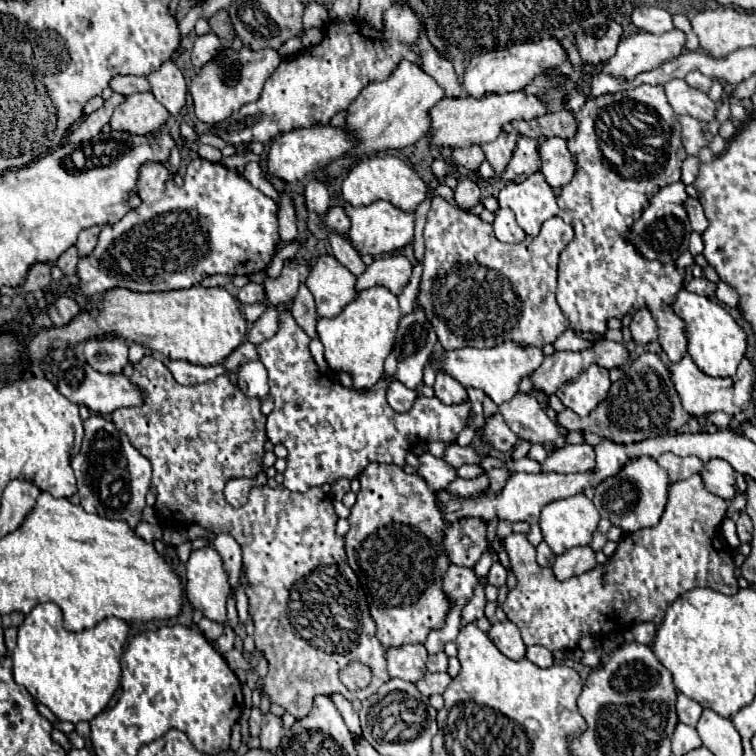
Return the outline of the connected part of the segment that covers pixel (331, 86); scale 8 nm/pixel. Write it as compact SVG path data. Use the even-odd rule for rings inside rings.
M391 6L385 10L383 20L383 30L375 30L365 22L331 22L325 28L325 36L319 46L303 50L293 58L281 60L277 70L265 82L257 102L245 104L227 120L213 124L209 132L227 144L253 140L267 144L277 134L313 126L317 122L327 124L337 112L347 110L369 82L385 80L395 70L399 60L407 58L421 64L419 58L411 52L411 44L417 40L421 30L421 18L411 8Z

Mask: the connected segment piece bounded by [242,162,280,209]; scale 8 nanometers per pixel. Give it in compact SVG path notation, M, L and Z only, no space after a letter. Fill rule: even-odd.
M250 162L246 165L245 170L242 174L244 178L247 178L255 188L261 190L266 196L269 196L271 199L277 203L278 209L280 208L279 195L269 178L265 175L259 163Z

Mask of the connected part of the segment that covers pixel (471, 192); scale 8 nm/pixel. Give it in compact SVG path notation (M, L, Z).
M469 178L461 180L455 190L455 200L457 200L459 208L463 208L463 210L473 208L475 204L479 204L479 186Z

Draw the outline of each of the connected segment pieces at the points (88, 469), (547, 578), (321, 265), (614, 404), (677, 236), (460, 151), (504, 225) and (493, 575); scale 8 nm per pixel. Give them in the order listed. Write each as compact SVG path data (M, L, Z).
M93 414L83 424L85 438L81 452L71 458L81 506L91 514L97 512L109 520L125 520L131 528L135 528L141 520L141 510L145 508L145 494L151 482L151 464L131 446L129 438L103 416Z
M701 474L671 482L667 506L657 526L623 536L619 548L605 566L597 564L591 572L559 582L551 568L535 562L535 546L525 534L509 534L505 550L517 576L517 586L507 594L503 612L521 630L527 646L541 644L549 650L577 648L583 634L601 638L613 630L623 630L637 622L659 624L675 598L697 586L707 586L723 594L739 590L735 564L729 546L723 544L719 524L727 512L727 502L711 494Z
M321 256L305 280L315 298L317 314L325 318L339 316L357 296L355 280L357 278L333 256Z
M643 352L633 364L629 364L623 376L611 384L607 398L587 418L579 418L567 408L557 414L557 422L567 430L589 430L619 444L641 442L663 432L677 432L677 428L689 422L689 418L691 416L681 406L667 366L655 352Z
M683 182L663 186L657 194L651 196L647 210L643 210L641 218L635 220L635 226L627 230L627 238L631 238L631 244L639 250L639 254L643 254L643 258L667 264L667 262L675 262L689 248L691 224L687 220L685 200L687 200L687 192Z
M473 144L471 148L453 148L451 150L451 162L461 164L467 170L477 170L483 160L485 160L485 156L477 144Z
M499 208L495 212L493 230L501 242L521 242L525 238L525 232L515 222L515 214L507 208Z
M493 562L491 570L489 570L489 574L487 574L489 584L493 584L493 586L499 588L499 586L505 584L505 578L507 578L507 570L501 566L501 562Z

